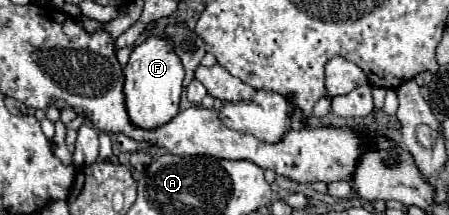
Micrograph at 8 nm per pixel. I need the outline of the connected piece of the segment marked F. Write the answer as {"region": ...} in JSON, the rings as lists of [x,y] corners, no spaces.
{"region":[[[163,36],[147,38],[143,44],[135,46],[125,66],[125,84],[123,84],[129,122],[143,130],[155,130],[159,126],[165,126],[171,118],[175,118],[175,114],[179,112],[183,76],[185,76],[183,66],[177,54],[173,52],[171,44]]]}

